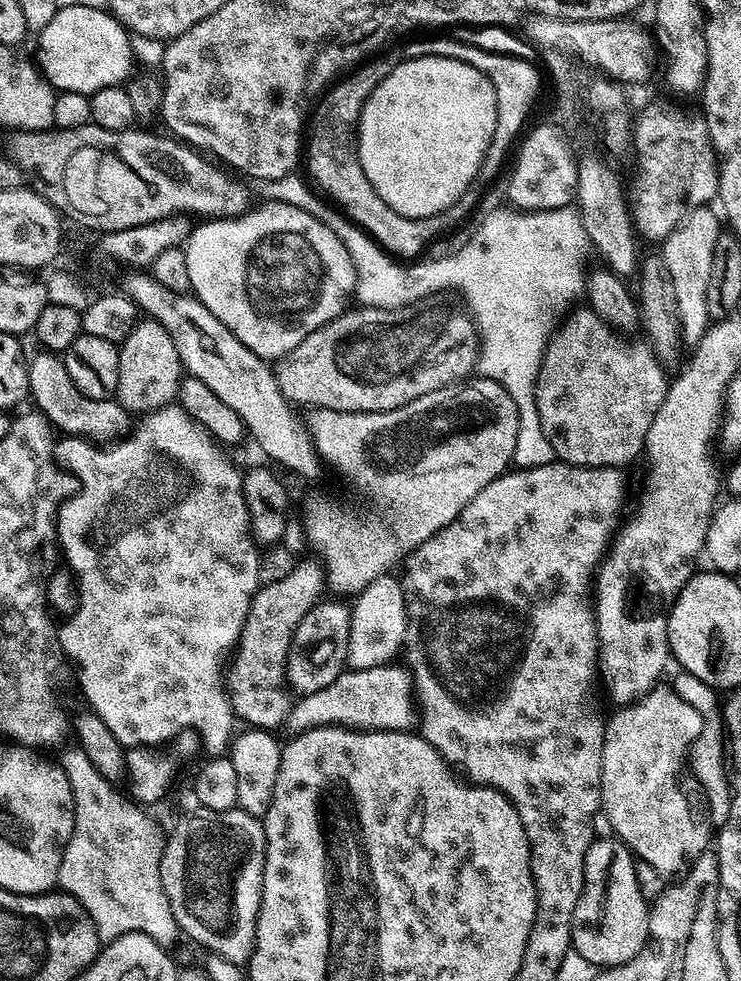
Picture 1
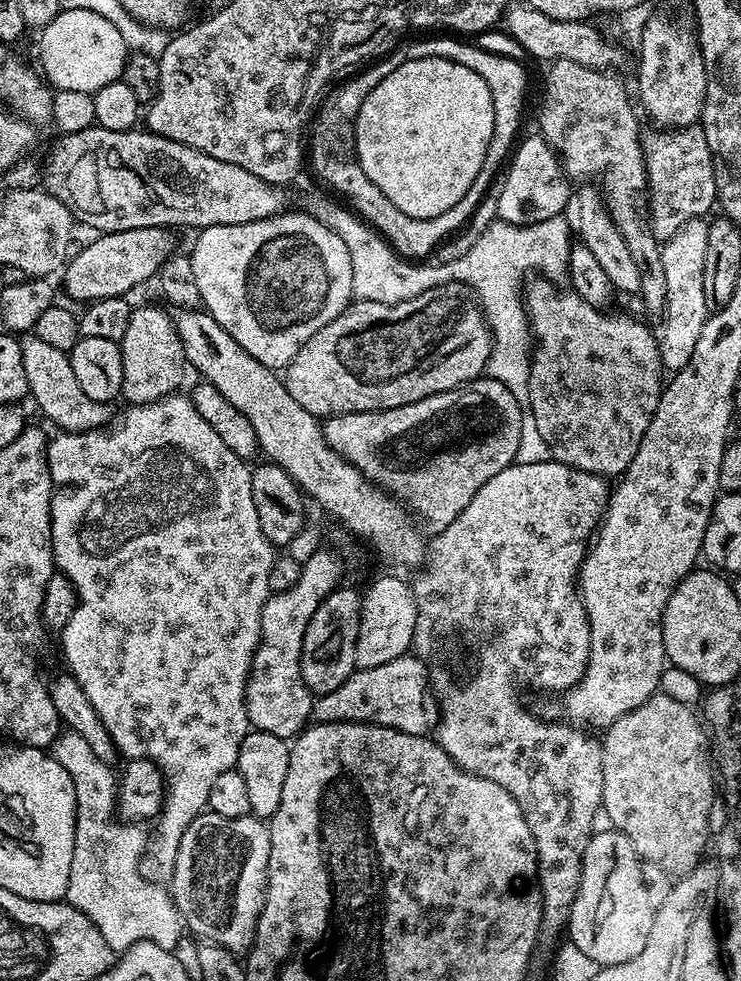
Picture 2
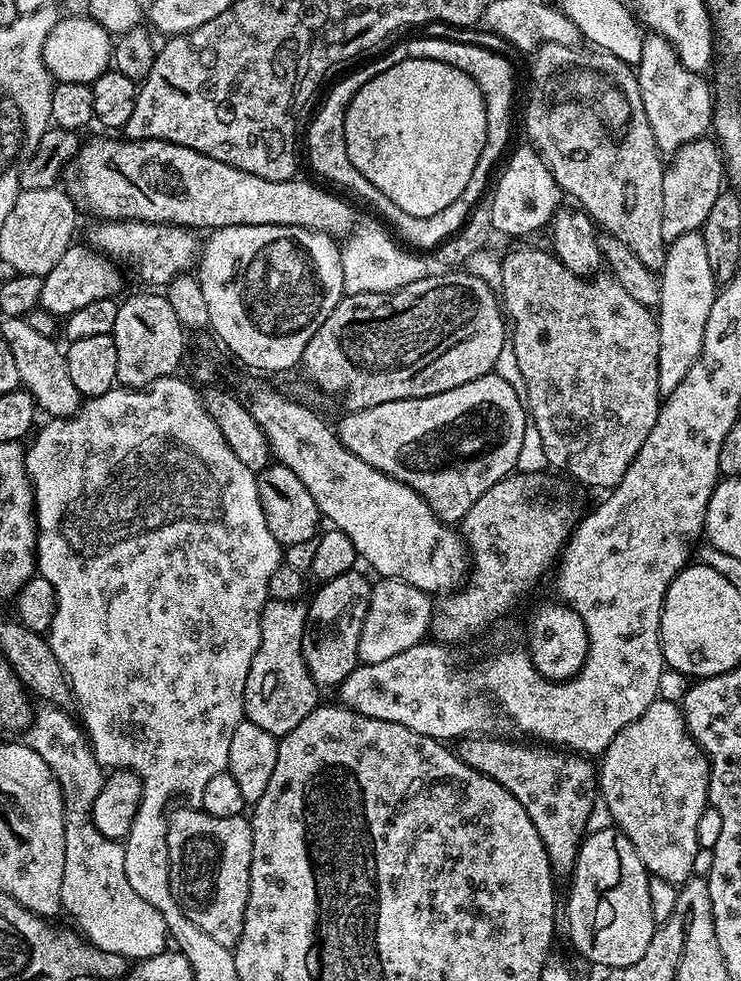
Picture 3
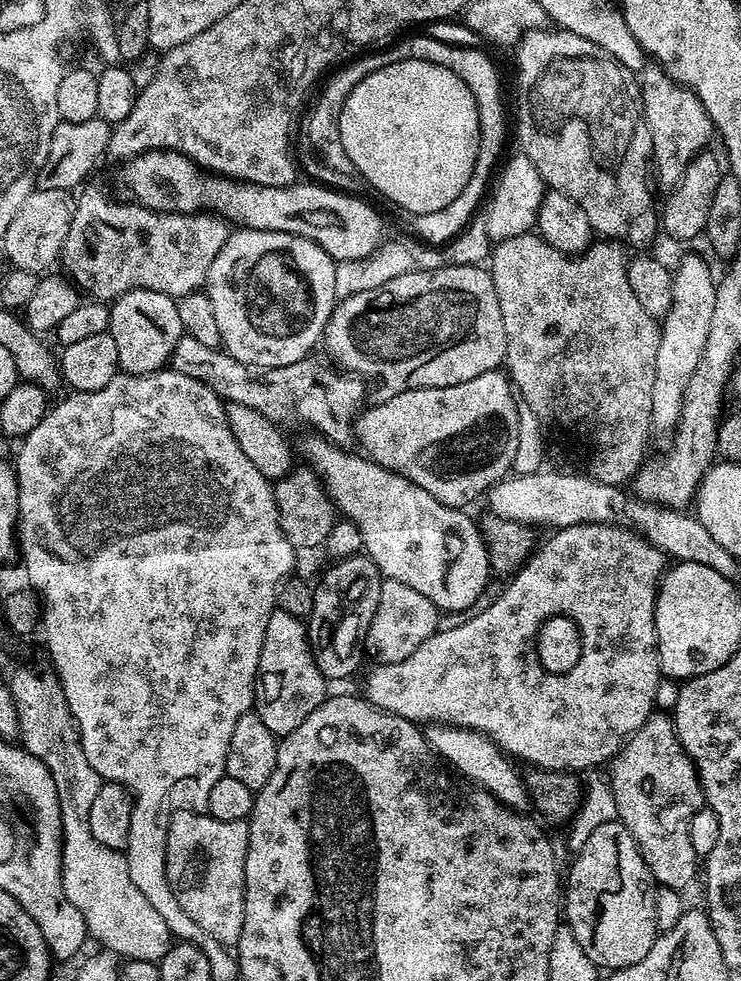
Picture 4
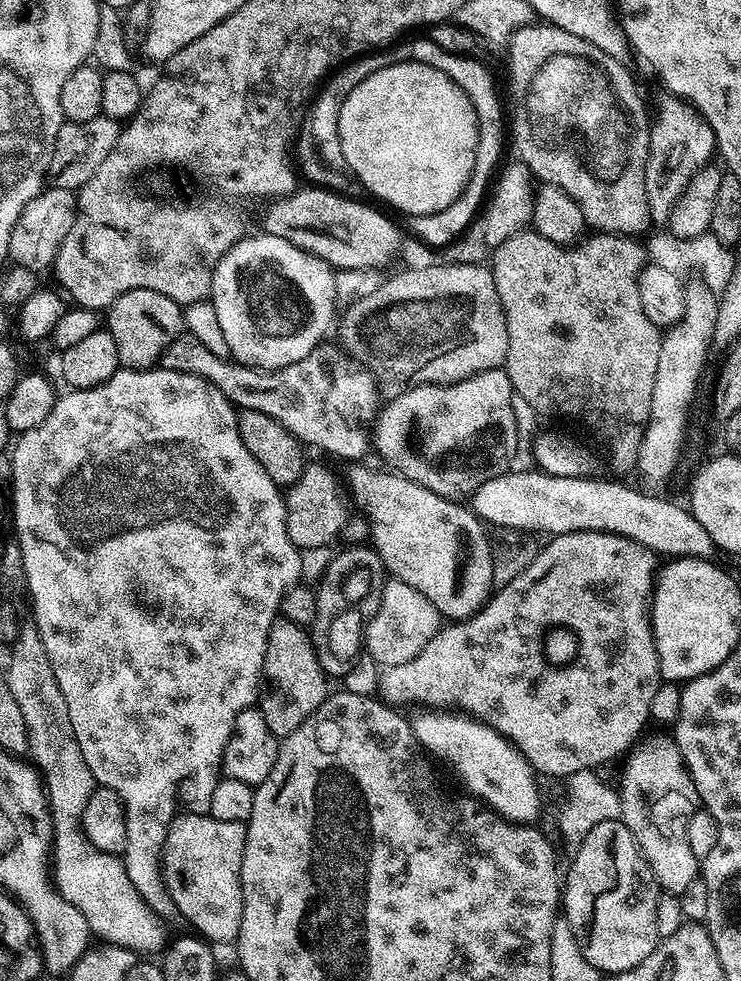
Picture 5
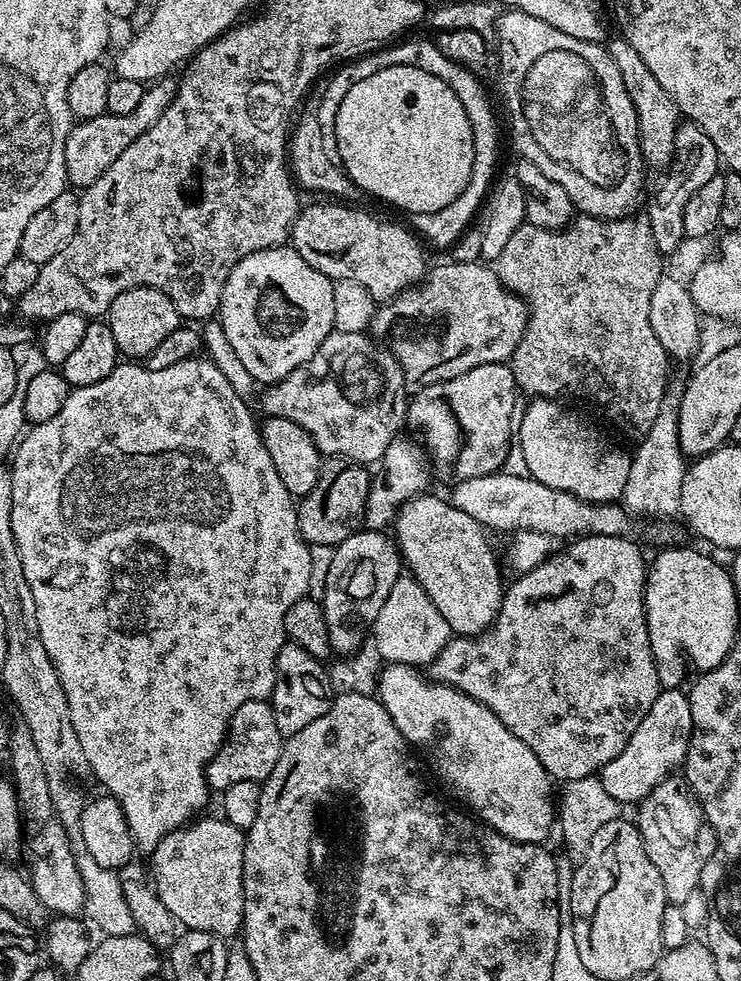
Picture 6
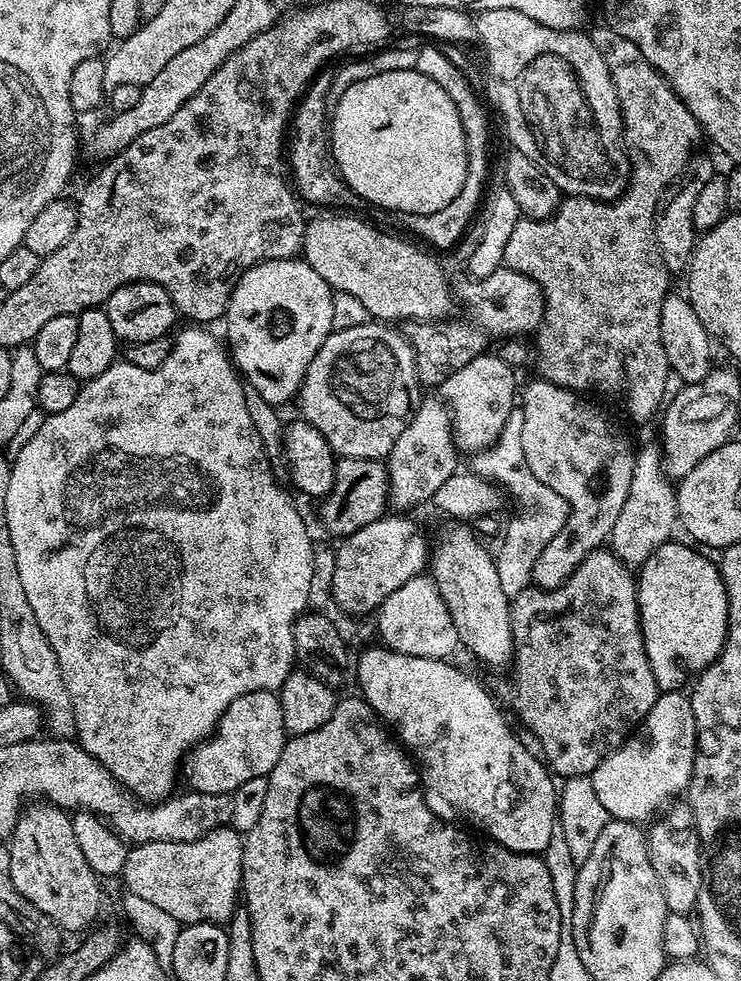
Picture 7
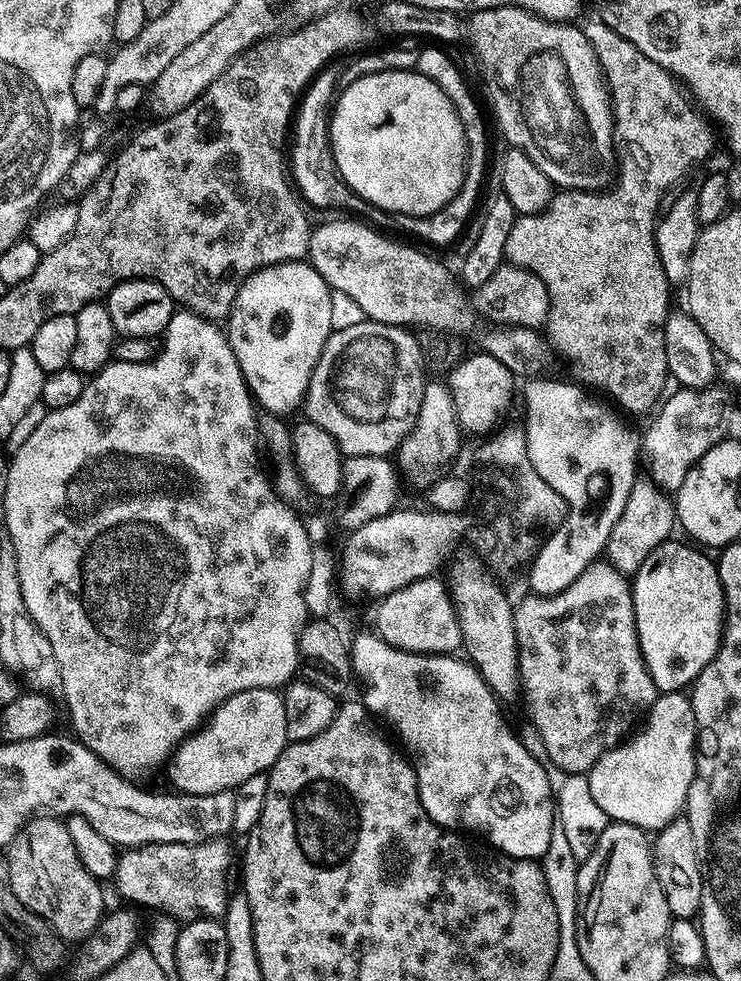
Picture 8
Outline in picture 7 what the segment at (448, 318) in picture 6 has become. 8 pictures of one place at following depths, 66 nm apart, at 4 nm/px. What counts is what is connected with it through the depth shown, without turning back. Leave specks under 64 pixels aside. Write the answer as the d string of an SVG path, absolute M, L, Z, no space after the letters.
M502 266L484 280L469 283L468 316L472 320L449 319L447 322L421 322L409 320L402 331L416 349L416 369L421 385L439 386L450 373L456 372L466 362L485 355L488 340L499 338L524 338L535 333L544 321L544 295L526 274Z

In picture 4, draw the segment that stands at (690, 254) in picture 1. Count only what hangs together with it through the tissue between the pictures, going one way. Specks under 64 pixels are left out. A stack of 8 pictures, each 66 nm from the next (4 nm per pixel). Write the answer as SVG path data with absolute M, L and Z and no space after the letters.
M688 256L672 273L672 305L660 324L658 359L654 366L654 406L652 427L657 433L671 433L680 421L682 398L686 386L704 357L706 337L710 335L710 321L714 315L717 281L712 280L708 264L700 256Z

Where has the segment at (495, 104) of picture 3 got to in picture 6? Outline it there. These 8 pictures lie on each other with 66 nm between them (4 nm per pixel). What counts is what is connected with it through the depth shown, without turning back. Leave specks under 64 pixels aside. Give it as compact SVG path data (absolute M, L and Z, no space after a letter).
M498 116L470 117L470 130L474 138L474 166L470 170L470 182L466 182L466 190L462 190L462 194L458 194L458 198L454 198L454 202L450 202L450 206L442 206L442 210L420 212L420 220L416 220L416 223L411 226L425 241L429 240L431 236L436 236L435 247L437 249L450 249L468 231L470 225L475 221L472 219L475 216L477 219L478 213L481 211L494 183L494 177L497 175L495 172L496 159L500 156L500 132L496 126L498 126Z

